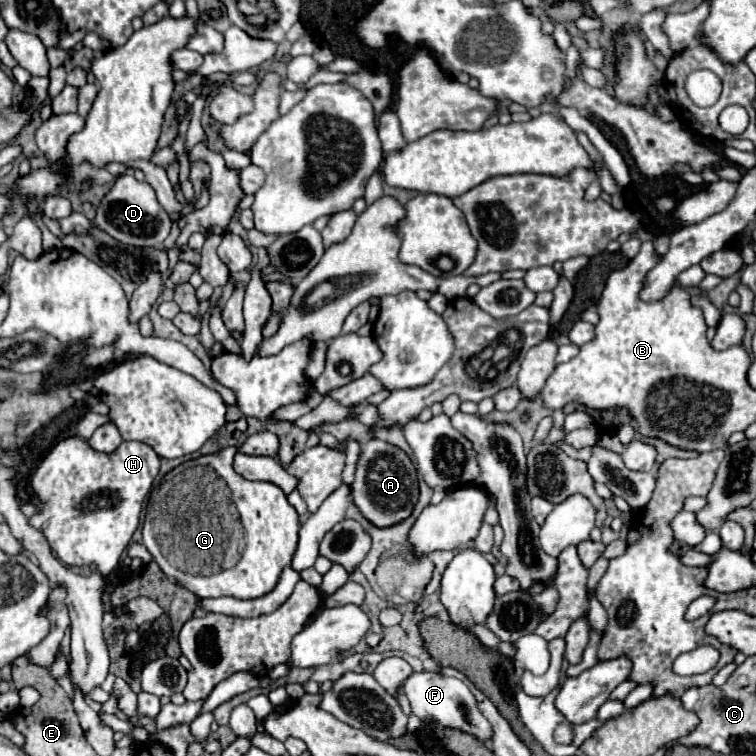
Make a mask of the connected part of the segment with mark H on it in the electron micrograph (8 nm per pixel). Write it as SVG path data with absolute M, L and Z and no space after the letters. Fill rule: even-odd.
M76 435L66 437L32 473L30 487L40 503L30 525L46 535L52 551L68 567L96 565L102 575L108 575L118 567L122 551L140 525L142 503L158 471L160 457L150 445L122 441L116 451L100 453Z

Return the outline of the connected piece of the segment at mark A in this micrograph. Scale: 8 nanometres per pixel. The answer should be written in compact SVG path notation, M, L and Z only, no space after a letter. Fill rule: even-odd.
M370 439L362 445L362 453L356 463L356 477L350 485L350 495L362 515L376 527L398 523L412 513L412 507L418 499L416 467L400 447L390 445L382 439Z

